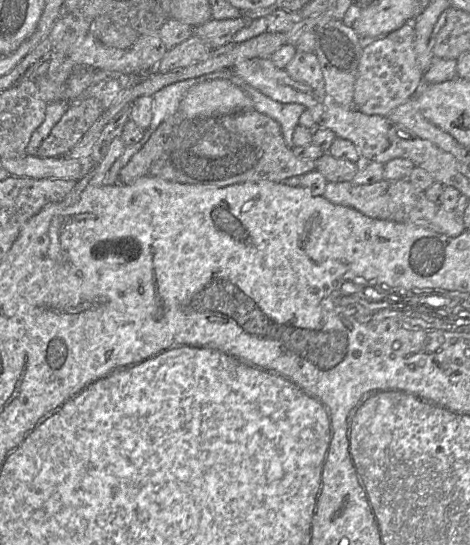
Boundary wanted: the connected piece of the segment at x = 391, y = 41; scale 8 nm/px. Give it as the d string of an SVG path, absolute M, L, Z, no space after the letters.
M412 23L373 40L363 40L356 82L354 107L366 115L387 116L393 109L416 95L424 82L415 53L415 33Z

